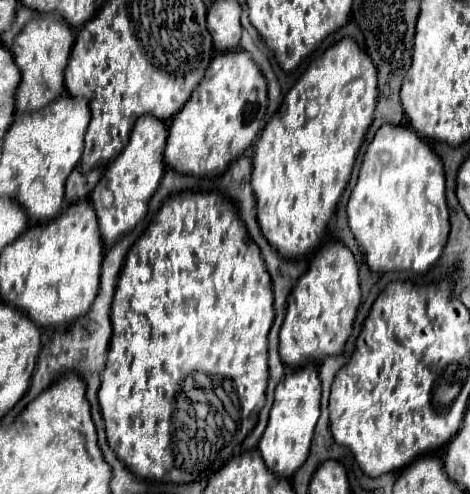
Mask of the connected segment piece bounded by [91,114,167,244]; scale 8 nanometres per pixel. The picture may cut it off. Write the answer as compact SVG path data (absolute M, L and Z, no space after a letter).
M141 116L131 128L129 142L123 152L107 164L103 176L95 190L91 192L91 204L99 218L99 230L105 244L115 244L123 234L131 232L133 226L145 216L147 202L157 190L165 164L163 164L163 146L167 138L167 126L155 116Z

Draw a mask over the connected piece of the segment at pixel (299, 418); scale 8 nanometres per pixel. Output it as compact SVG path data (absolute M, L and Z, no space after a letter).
M307 364L299 370L289 372L275 388L275 402L269 412L269 422L257 446L265 460L265 466L273 474L291 478L293 472L305 462L313 438L313 428L319 420L319 400L321 400L321 380L315 364Z

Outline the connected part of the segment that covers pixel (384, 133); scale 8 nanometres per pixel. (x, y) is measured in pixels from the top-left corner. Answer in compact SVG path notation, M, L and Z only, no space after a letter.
M381 126L365 150L357 184L347 202L349 228L365 252L365 260L375 272L409 270L425 274L441 256L449 234L449 212L445 204L445 176L437 152L423 142L409 126Z

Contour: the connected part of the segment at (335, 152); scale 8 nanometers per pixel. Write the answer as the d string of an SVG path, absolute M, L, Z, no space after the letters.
M343 38L329 46L323 56L309 66L301 80L285 94L275 116L261 130L253 150L251 186L257 198L257 218L263 236L271 242L271 246L275 246L275 250L279 250L279 254L283 254L283 258L307 254L319 244L323 230L349 182L351 168L365 132L373 122L375 98L375 64L353 38Z

